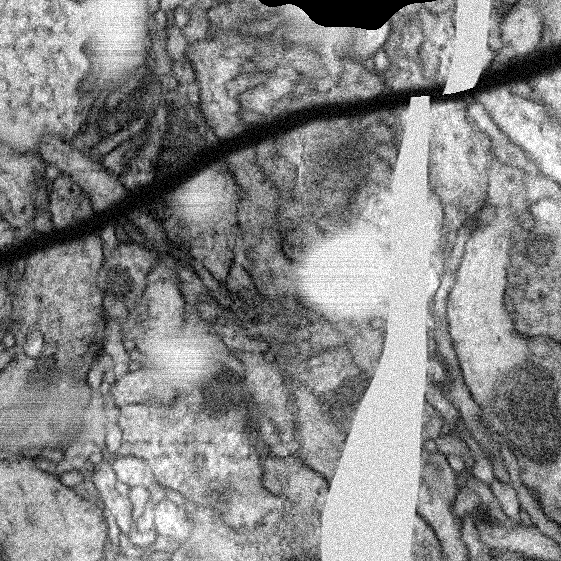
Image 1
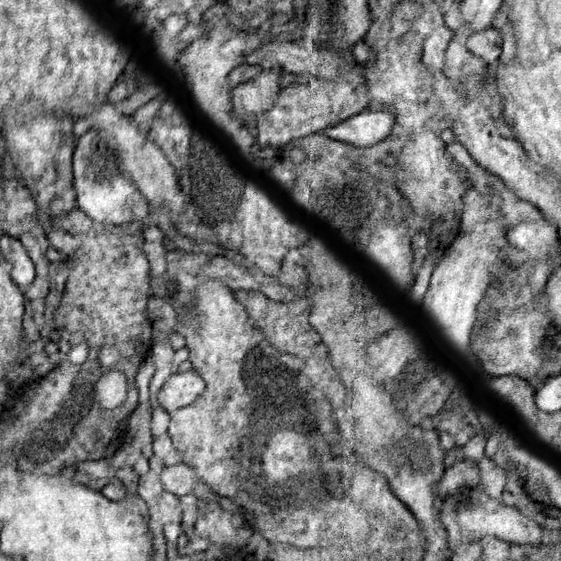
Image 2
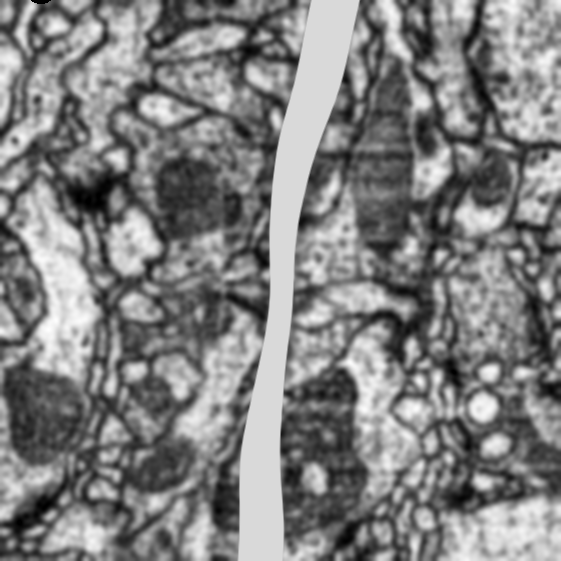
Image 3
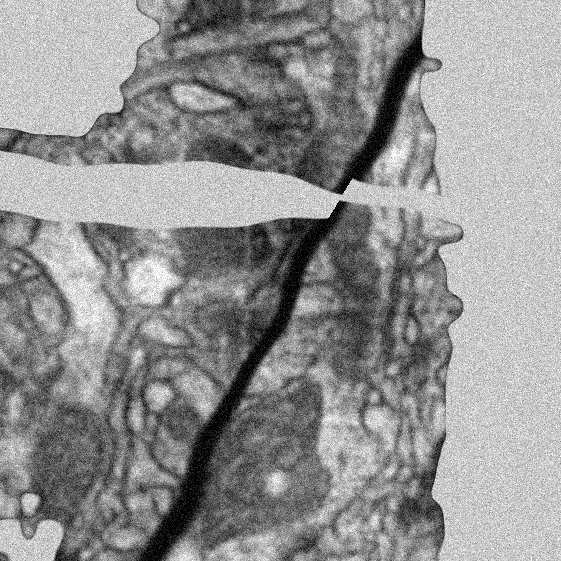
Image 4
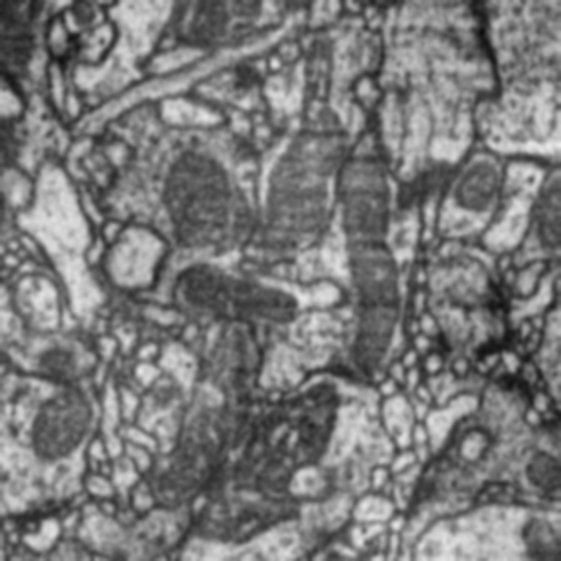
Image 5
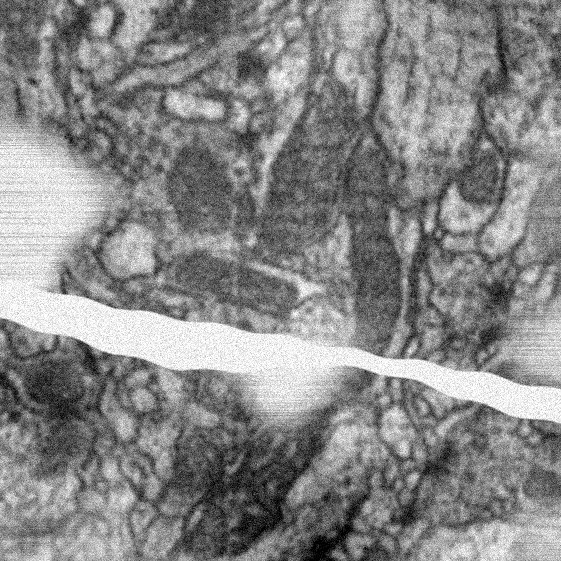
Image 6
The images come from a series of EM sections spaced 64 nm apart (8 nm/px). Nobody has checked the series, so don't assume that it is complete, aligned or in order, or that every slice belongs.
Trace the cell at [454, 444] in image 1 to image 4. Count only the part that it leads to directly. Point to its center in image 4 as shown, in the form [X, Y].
[140, 506]

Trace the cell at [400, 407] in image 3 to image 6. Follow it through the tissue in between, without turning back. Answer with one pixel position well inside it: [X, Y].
[395, 431]

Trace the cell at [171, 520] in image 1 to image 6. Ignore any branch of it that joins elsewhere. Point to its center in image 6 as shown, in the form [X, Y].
[377, 509]

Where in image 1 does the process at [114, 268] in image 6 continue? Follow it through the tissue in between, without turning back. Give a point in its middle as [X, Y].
[378, 216]

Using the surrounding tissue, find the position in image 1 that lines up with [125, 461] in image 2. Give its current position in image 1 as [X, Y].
[81, 451]

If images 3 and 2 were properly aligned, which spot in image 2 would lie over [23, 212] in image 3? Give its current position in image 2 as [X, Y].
[496, 237]

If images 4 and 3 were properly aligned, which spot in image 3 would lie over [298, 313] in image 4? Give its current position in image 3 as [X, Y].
[331, 307]

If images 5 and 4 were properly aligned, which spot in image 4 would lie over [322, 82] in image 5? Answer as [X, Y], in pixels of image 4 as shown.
[351, 70]

